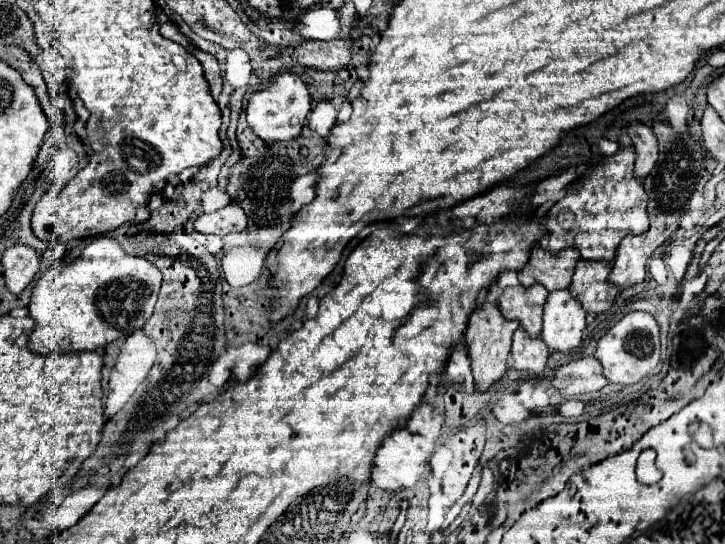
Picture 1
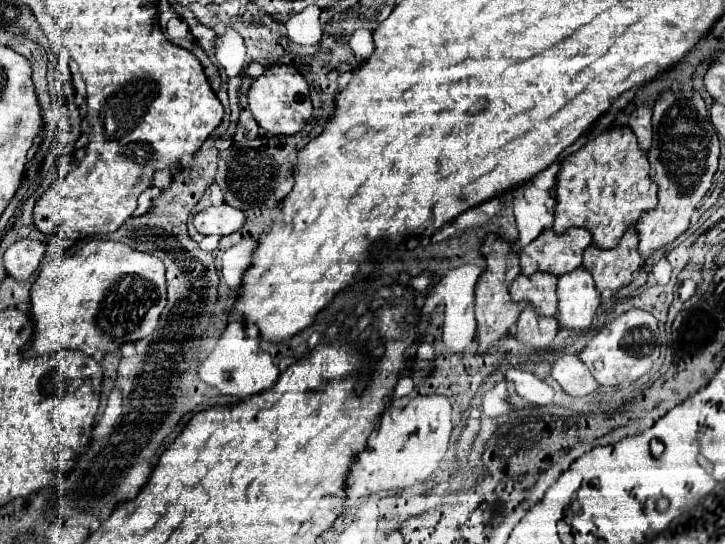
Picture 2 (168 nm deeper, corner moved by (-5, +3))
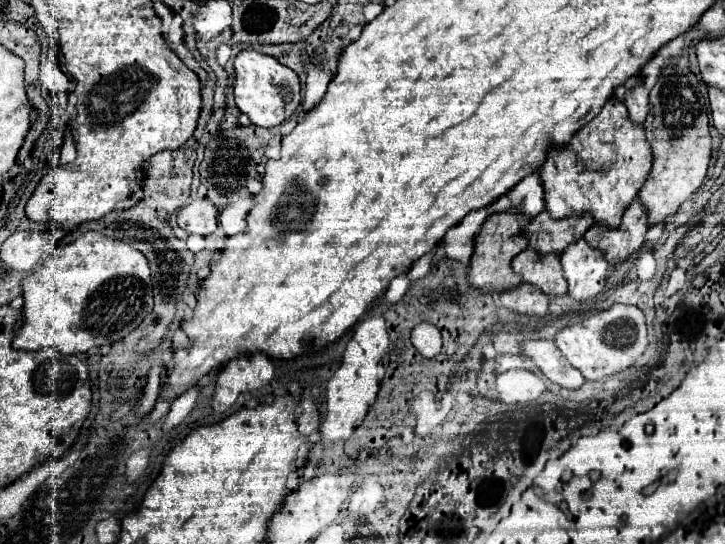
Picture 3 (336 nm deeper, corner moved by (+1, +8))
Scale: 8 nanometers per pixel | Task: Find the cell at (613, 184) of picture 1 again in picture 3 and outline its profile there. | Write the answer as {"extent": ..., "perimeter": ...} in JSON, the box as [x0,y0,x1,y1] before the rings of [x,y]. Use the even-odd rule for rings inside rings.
{"extent":[540,96,652,228],"perimeter":[[[612,96],[602,112],[580,128],[564,150],[552,150],[540,168],[542,186],[546,190],[546,212],[552,218],[588,212],[594,222],[614,228],[648,180],[650,168],[652,152],[644,128],[630,122],[626,106]]]}

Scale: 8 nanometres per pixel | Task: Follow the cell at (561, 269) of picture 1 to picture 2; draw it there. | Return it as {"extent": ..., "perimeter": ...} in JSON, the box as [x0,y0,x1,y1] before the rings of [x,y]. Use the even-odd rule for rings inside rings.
{"extent":[520,227,592,275],"perimeter":[[[572,227],[560,235],[548,229],[520,249],[522,273],[530,275],[536,271],[548,271],[564,275],[582,265],[582,253],[590,243],[592,233],[588,229]]]}

